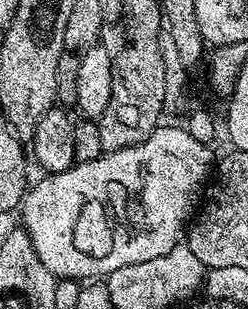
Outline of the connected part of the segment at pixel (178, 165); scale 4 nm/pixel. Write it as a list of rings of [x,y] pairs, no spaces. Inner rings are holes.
[[[161,125],[136,146],[107,152],[94,161],[77,163],[57,175],[45,174],[40,177],[44,179],[27,188],[22,200],[22,226],[34,241],[34,253],[38,253],[42,265],[46,265],[57,280],[77,281],[96,279],[99,275],[107,277],[114,269],[170,253],[183,242],[190,218],[201,202],[206,179],[209,180],[212,173],[211,151],[209,146],[192,137],[187,128]]]

